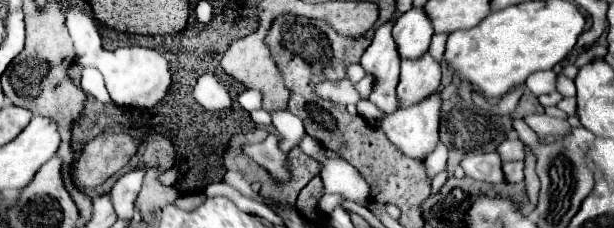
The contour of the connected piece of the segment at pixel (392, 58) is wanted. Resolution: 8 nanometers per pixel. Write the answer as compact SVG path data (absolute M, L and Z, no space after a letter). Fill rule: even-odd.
M388 20L376 30L372 44L368 46L368 50L360 60L364 70L376 76L376 86L374 92L370 94L370 102L374 102L384 112L398 110L396 80L400 74L400 54L392 38L392 26L394 22Z

